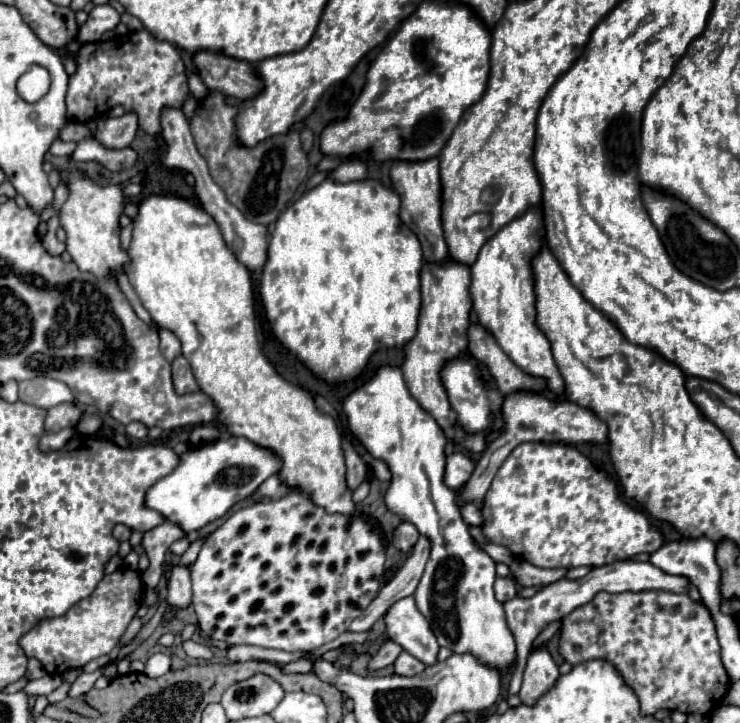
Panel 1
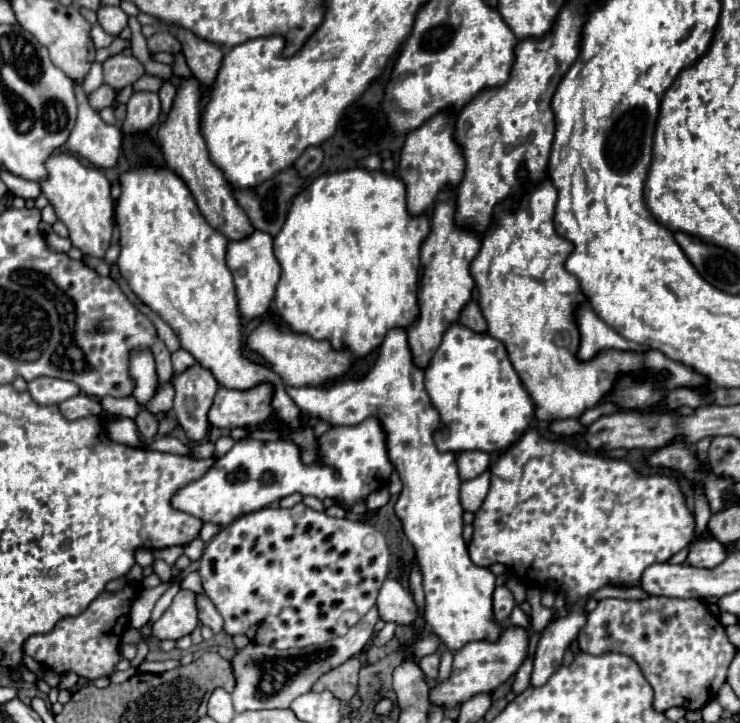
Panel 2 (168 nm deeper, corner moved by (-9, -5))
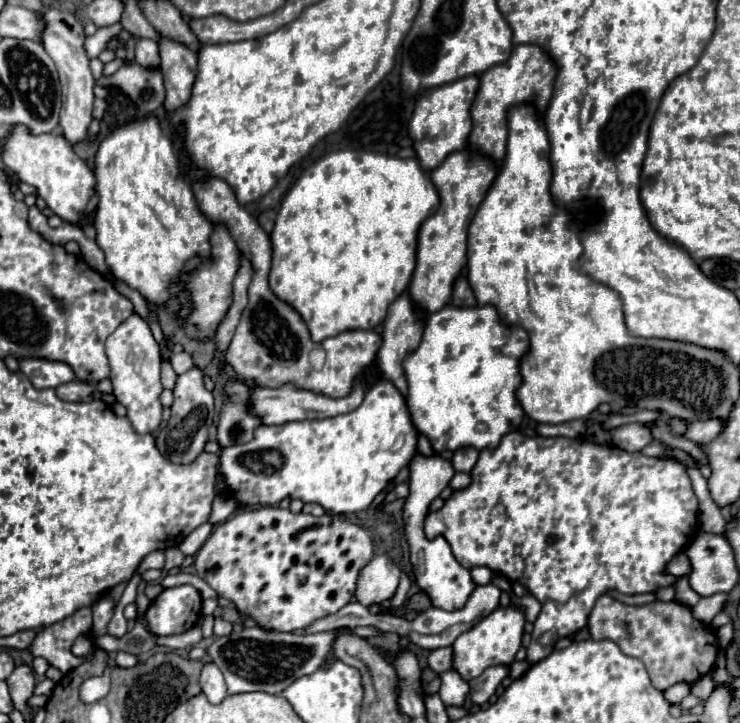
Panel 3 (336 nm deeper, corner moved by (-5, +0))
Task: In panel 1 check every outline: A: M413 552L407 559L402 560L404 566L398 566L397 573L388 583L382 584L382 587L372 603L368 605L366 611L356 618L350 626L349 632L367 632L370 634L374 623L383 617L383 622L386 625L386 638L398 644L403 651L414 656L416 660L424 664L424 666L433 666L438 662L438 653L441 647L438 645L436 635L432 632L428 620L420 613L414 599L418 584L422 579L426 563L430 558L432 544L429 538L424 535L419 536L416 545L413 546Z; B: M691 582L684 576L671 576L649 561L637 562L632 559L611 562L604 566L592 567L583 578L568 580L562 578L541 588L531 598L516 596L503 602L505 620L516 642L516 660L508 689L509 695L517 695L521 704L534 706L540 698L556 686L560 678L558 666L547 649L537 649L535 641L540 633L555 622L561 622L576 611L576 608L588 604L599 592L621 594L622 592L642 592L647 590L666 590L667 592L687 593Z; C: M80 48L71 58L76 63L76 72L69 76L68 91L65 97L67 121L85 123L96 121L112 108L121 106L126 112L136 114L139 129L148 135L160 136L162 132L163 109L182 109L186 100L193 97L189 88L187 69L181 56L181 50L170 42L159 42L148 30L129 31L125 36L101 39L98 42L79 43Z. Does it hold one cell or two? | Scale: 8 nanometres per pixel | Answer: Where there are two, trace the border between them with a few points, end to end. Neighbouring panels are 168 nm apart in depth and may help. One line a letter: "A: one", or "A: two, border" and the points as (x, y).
A: two, border (413, 596), (407, 595), (402, 599), (398, 599), (383, 616)
B: two, border (534, 646), (524, 664), (522, 681), (517, 695)
C: one

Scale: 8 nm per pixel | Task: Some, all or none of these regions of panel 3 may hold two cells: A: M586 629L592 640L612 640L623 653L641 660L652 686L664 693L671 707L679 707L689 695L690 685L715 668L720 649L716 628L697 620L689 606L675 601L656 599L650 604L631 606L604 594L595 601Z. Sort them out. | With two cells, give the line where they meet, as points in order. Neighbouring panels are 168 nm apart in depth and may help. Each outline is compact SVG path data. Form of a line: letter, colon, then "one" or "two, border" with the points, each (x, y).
A: two, border (690, 684), (684, 681), (677, 681), (664, 692)

